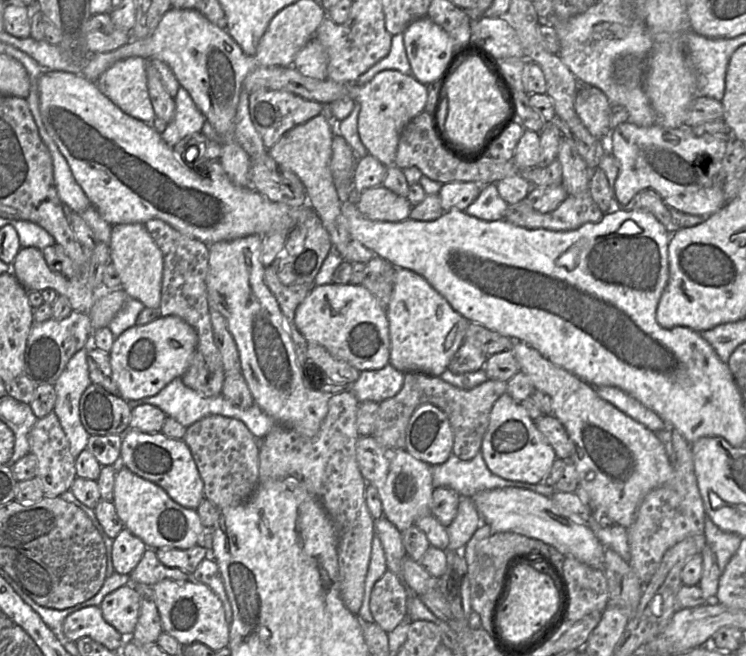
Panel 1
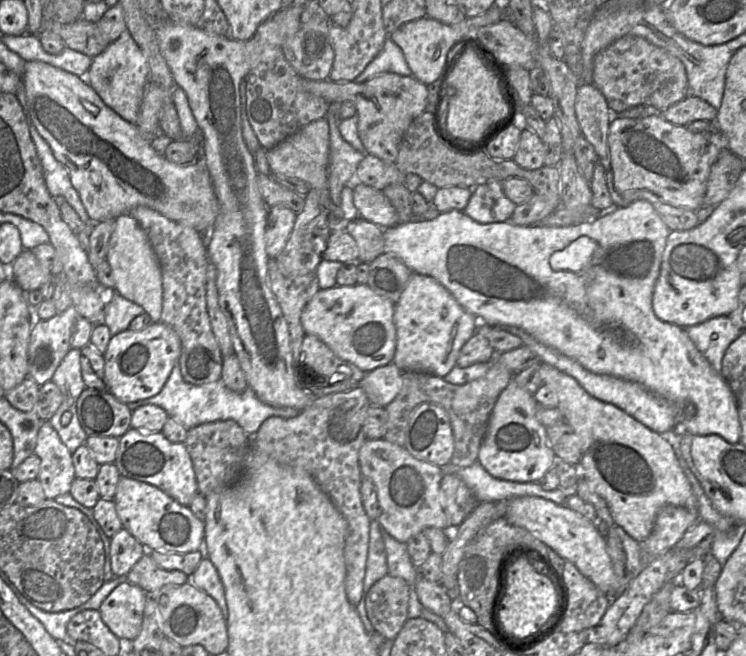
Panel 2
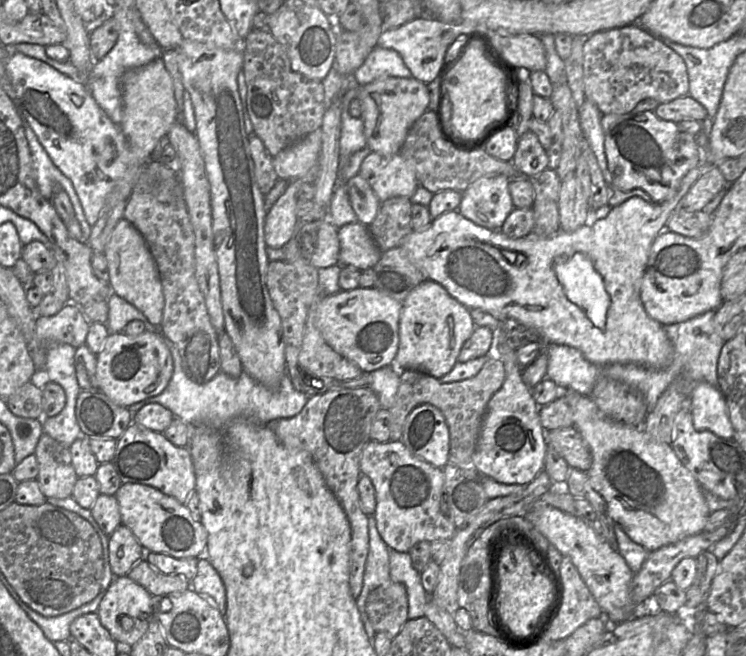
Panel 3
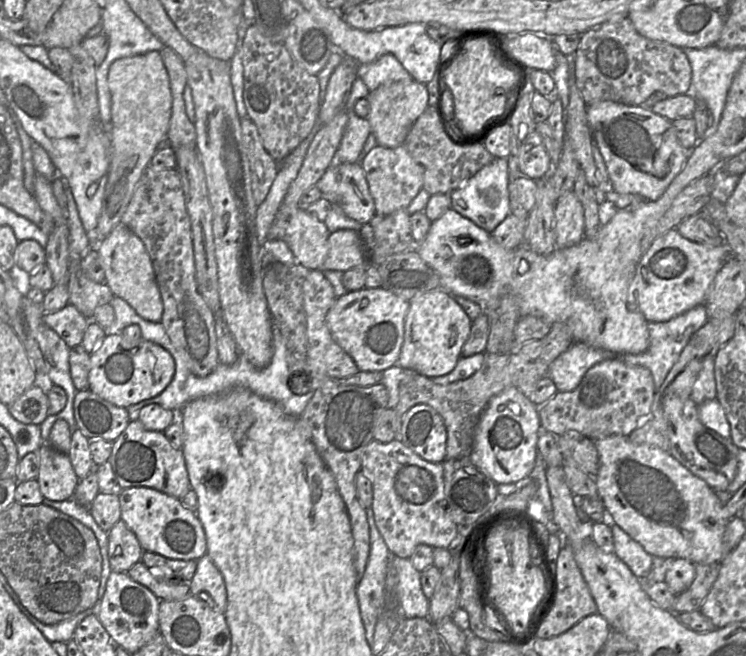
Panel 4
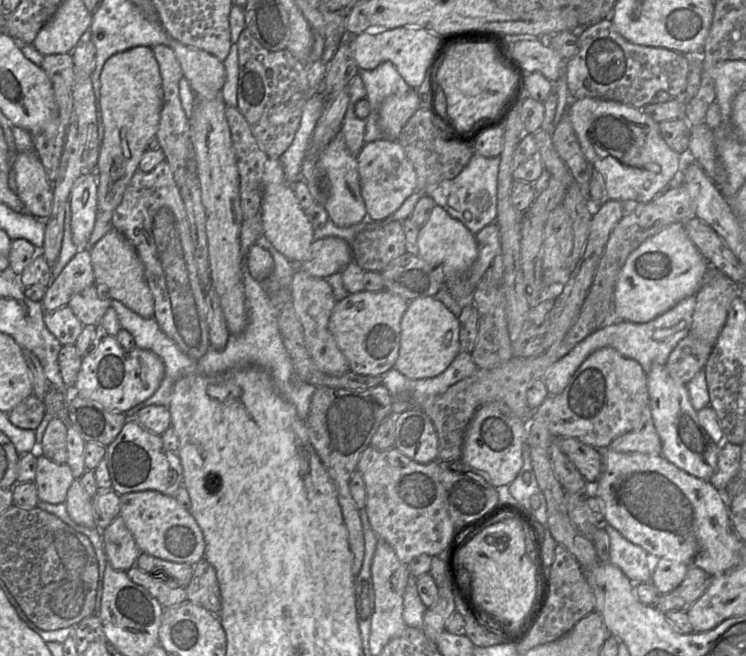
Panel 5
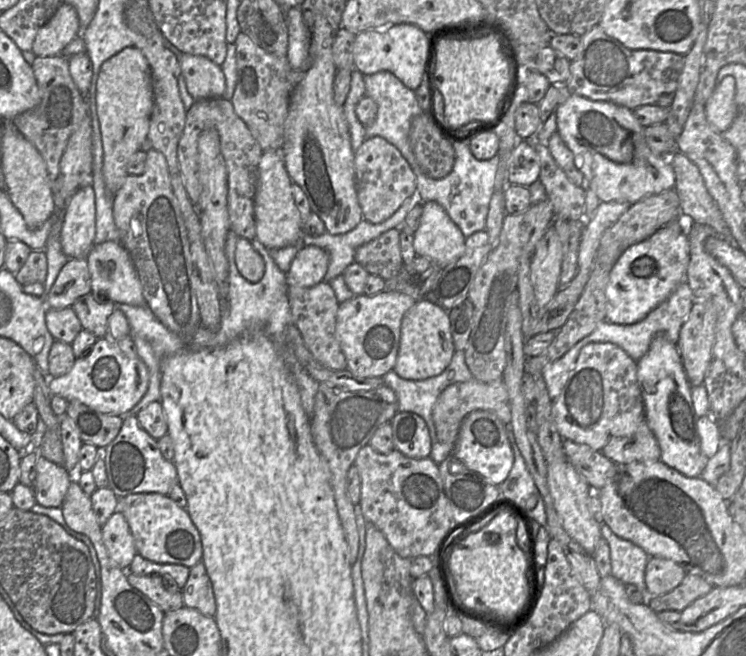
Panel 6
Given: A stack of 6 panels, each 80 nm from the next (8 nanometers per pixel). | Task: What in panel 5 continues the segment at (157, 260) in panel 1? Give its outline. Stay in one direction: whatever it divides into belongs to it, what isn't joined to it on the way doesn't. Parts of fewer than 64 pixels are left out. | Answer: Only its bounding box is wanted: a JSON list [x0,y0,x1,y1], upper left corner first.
[89,227,155,318]

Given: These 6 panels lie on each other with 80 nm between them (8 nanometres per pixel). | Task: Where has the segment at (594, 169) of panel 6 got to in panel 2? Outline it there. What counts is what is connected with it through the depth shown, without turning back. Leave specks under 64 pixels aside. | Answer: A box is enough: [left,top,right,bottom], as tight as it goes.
[608,115,726,211]

